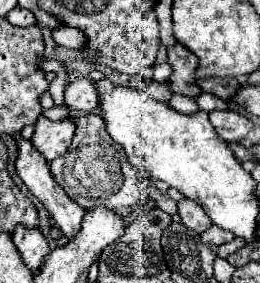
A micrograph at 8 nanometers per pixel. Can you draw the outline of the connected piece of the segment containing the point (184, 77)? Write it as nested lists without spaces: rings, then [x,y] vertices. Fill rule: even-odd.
[[[176,41],[168,49],[168,63],[174,67],[174,75],[170,77],[170,85],[174,87],[174,91],[182,93],[186,97],[200,95],[200,89],[196,85],[196,77],[194,77],[198,57]],[[178,83],[184,83],[184,87],[178,87]]]

